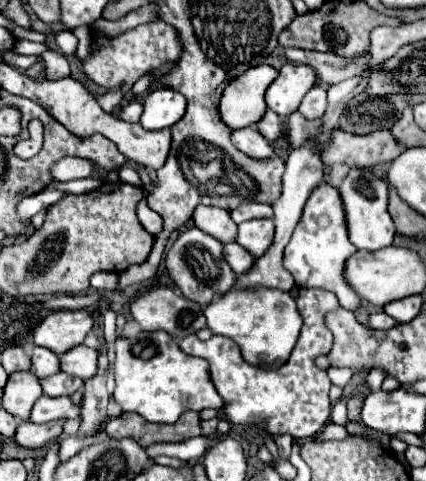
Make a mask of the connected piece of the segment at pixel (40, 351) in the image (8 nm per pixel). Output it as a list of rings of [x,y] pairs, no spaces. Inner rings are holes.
[[[36,346],[32,350],[32,372],[38,376],[38,378],[46,378],[46,376],[52,376],[60,370],[60,360],[54,352],[50,352],[48,348],[40,348]]]

